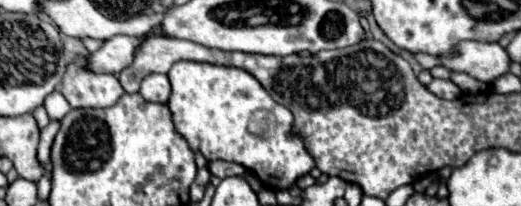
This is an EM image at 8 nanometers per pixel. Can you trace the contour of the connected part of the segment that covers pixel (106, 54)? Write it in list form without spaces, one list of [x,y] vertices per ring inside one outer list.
[[[154,26],[150,32],[146,32],[142,36],[124,36],[124,34],[114,36],[110,40],[106,40],[98,52],[88,56],[90,68],[94,68],[94,72],[120,74],[124,68],[128,68],[134,62],[140,46],[154,36],[162,36],[160,26]]]

